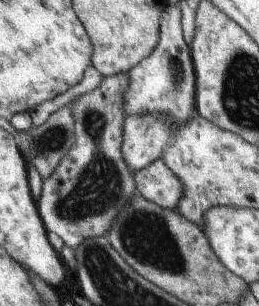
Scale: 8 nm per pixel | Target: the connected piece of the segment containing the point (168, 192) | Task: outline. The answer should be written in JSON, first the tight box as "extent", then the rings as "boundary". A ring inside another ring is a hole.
{"extent":[133,158,180,209],"boundary":[[[161,158],[133,172],[135,192],[157,206],[171,209],[180,197],[180,182]]]}

